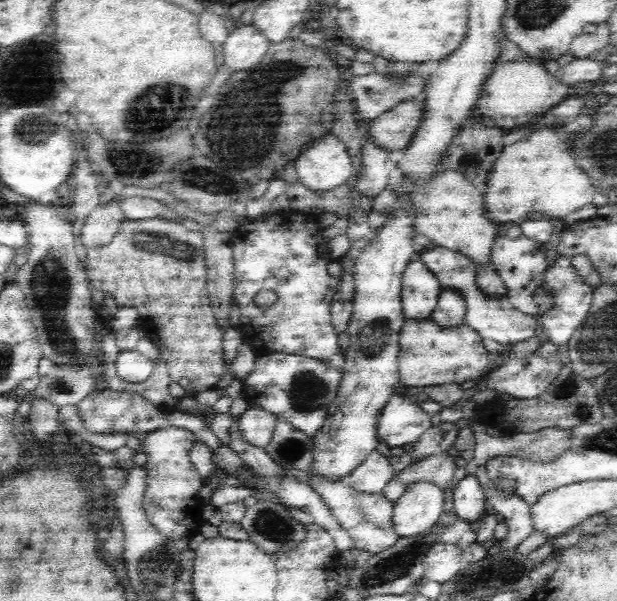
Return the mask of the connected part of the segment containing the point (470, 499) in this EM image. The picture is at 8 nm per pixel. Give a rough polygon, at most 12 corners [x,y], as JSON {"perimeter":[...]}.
{"perimeter":[[469,473],[454,486],[454,511],[477,526],[486,489]]}

